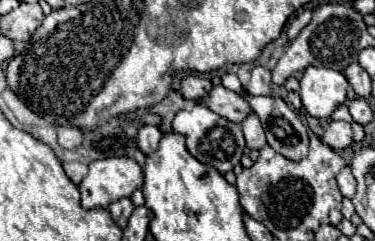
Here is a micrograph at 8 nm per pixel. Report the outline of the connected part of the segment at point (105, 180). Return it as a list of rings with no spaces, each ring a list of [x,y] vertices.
[[[107,157],[107,159],[91,161],[87,177],[79,183],[81,205],[85,209],[109,207],[109,203],[113,203],[113,201],[117,201],[121,197],[129,197],[135,189],[141,189],[143,187],[143,179],[145,179],[143,171],[141,171],[139,163],[133,157]]]

